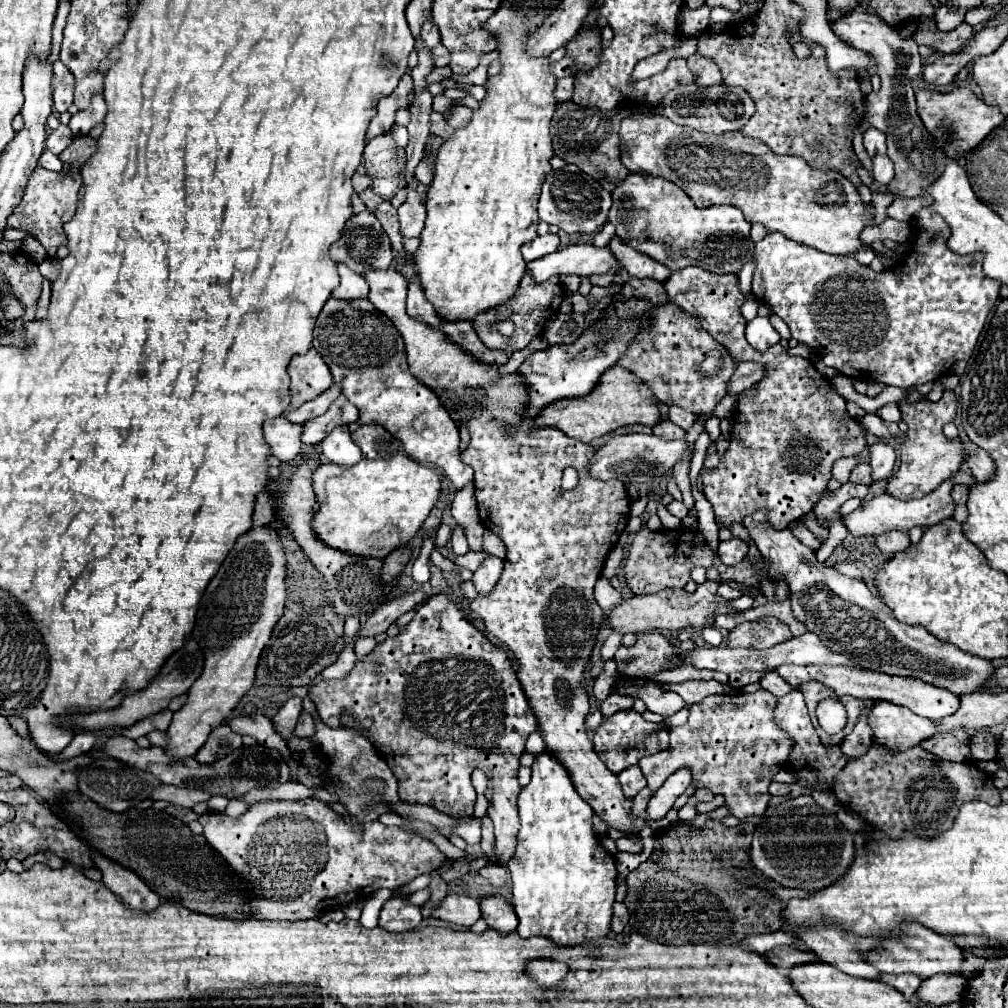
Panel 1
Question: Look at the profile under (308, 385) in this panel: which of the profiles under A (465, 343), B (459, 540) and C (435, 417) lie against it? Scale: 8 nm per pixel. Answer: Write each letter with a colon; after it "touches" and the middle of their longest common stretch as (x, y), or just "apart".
A: apart
B: apart
C: touches (324, 362)

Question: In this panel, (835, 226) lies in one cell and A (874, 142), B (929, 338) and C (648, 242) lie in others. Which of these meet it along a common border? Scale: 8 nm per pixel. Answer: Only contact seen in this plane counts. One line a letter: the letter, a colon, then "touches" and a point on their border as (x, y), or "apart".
A: apart
B: touches (809, 246)
C: touches (691, 198)

